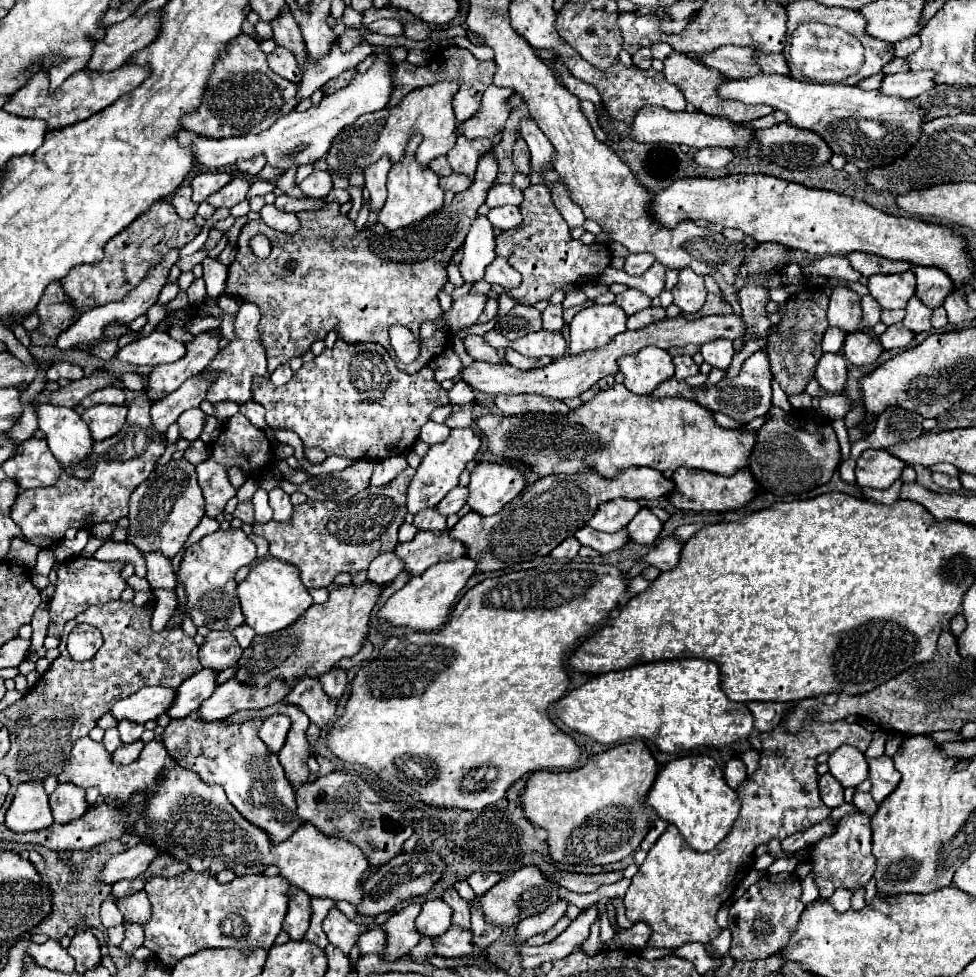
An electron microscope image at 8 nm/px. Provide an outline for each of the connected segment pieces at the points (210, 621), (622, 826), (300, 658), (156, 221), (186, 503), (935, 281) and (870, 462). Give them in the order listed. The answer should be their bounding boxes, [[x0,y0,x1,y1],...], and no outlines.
[[180,530,256,630],[522,740,658,864],[236,580,386,688],[62,200,202,310],[128,458,204,558],[914,266,954,308],[856,450,906,488]]

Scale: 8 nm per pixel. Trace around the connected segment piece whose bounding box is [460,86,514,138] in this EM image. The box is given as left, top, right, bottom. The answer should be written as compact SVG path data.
M488 86L482 96L482 106L478 114L460 124L460 132L466 138L488 138L500 130L504 130L504 122L510 114L508 100L514 90Z

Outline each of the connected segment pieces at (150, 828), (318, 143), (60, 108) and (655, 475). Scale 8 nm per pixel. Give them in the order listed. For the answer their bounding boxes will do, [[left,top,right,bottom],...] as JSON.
[[58,736,370,906],[176,52,394,170],[4,64,152,130],[450,468,674,572]]

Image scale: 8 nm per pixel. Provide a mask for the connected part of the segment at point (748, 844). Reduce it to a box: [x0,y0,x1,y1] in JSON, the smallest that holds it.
[624,714,872,948]

